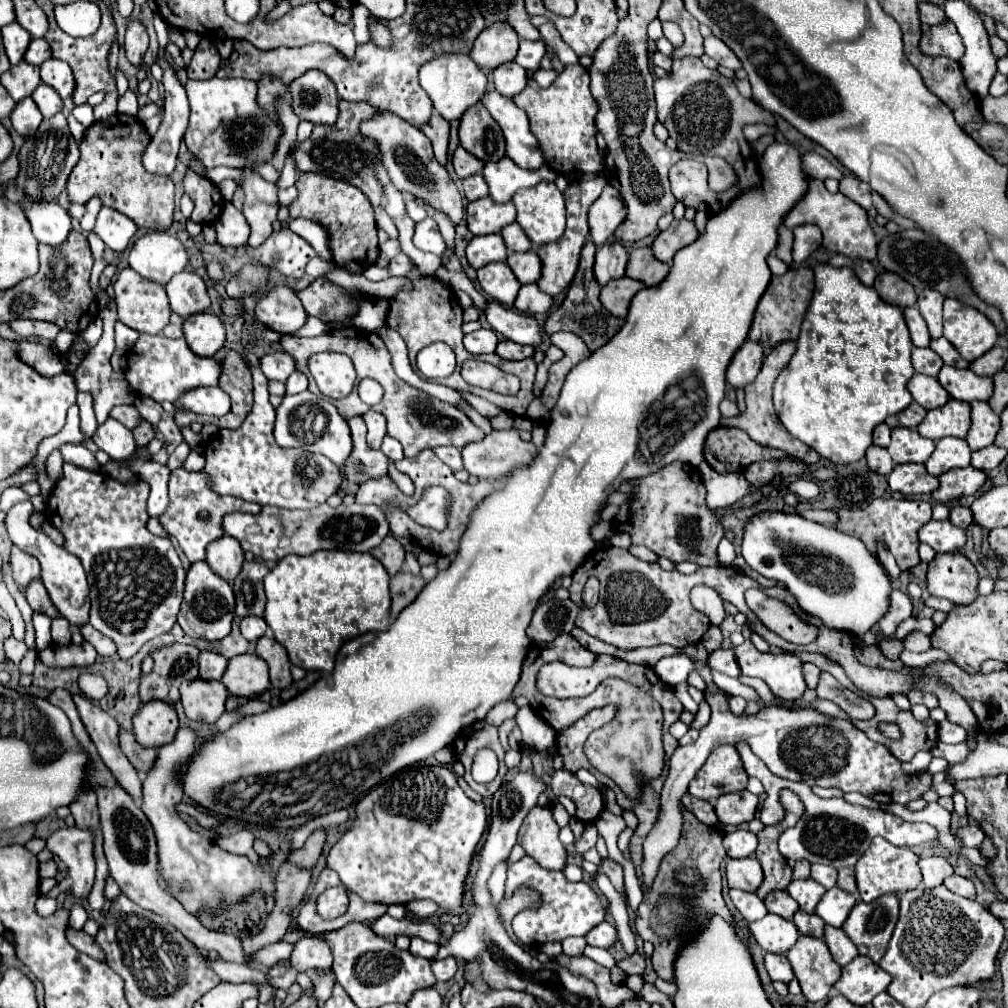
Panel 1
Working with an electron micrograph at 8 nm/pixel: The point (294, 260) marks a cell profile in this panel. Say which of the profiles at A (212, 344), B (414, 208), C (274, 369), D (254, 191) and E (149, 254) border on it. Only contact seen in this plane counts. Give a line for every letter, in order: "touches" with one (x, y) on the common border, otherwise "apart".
A: apart
B: apart
C: apart
D: touches (262, 243)
E: apart

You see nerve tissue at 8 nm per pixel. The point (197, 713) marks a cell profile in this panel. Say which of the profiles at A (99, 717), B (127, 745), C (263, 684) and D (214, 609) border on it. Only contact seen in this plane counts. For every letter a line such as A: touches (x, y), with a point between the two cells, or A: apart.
A: apart
B: apart
C: touches (225, 687)
D: apart

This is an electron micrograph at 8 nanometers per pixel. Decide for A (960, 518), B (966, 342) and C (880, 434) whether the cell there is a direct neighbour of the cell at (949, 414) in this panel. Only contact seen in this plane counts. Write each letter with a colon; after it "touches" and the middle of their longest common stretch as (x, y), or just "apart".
A: apart
B: apart
C: apart

